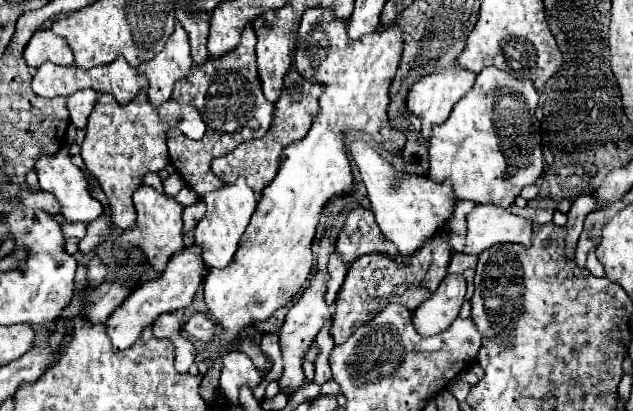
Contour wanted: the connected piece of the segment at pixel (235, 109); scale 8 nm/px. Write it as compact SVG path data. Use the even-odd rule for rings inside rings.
M248 26L242 34L240 44L236 50L226 54L226 58L220 60L208 60L202 66L194 66L190 72L190 78L184 78L174 88L174 100L176 102L188 102L192 104L206 122L206 136L198 142L192 140L168 140L168 152L170 162L180 172L184 182L198 194L204 196L208 192L220 190L224 182L216 178L210 170L210 162L214 158L226 156L232 152L238 144L262 138L272 122L274 104L266 102L262 94L262 86L258 82L258 70L256 70L256 34L252 26Z

